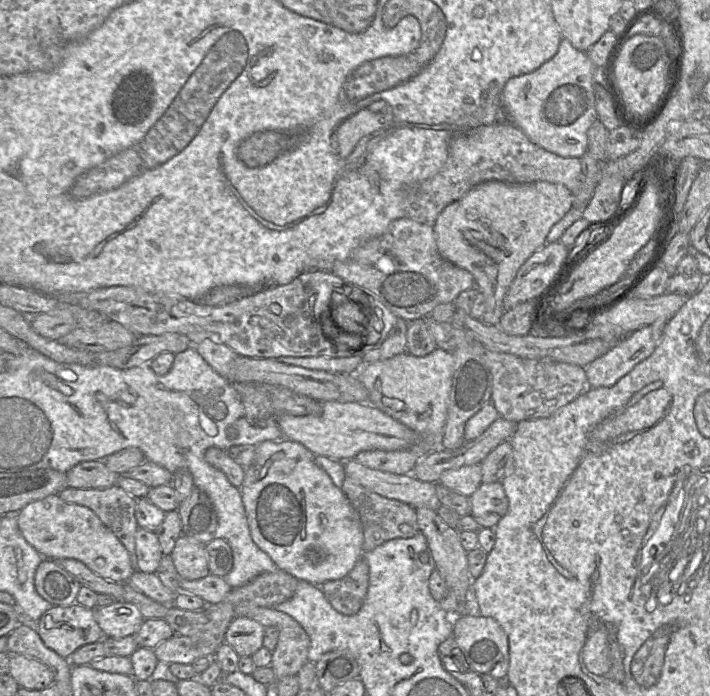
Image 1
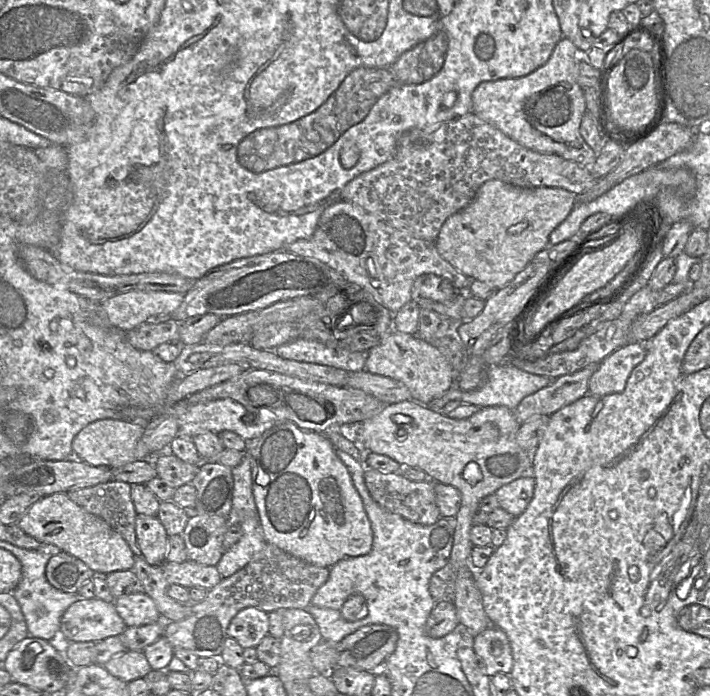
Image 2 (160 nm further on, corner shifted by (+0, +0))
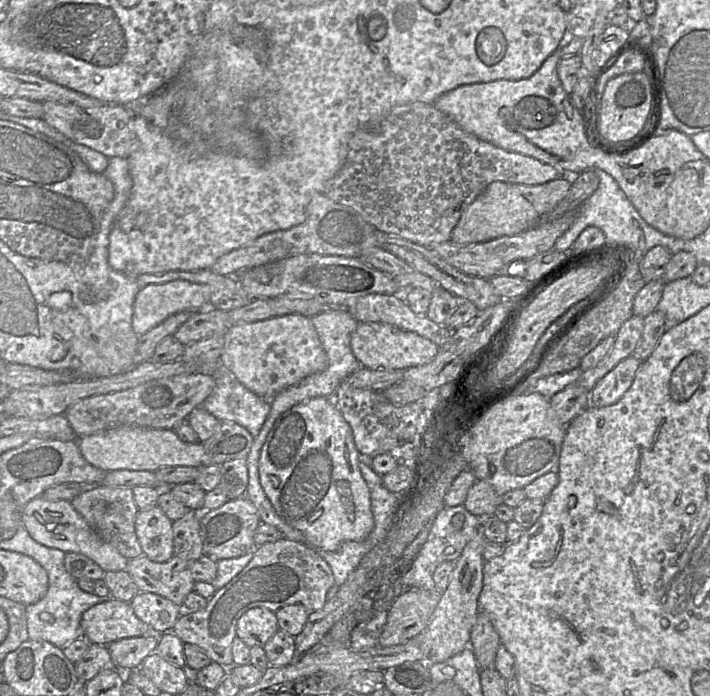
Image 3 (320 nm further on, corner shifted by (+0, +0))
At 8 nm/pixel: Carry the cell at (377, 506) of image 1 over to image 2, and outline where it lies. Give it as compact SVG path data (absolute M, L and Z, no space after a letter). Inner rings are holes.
M366 468L364 480L371 497L391 513L426 526L434 524L441 517L435 499L434 485L436 482L430 478L414 482L396 473L384 473L374 468Z

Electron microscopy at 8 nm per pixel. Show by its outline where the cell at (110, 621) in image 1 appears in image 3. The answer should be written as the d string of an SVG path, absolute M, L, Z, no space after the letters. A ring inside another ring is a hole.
M139 591L129 603L134 614L157 635L172 629L182 614L182 606L151 592Z

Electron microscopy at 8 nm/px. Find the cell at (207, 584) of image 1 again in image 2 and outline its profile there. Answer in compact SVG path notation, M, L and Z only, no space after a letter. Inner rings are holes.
M138 557L132 571L141 581L144 593L153 599L156 606L158 603L161 604L161 601L169 602L170 599L172 601L167 593L171 585L181 585L188 589L202 587L209 591L222 581L216 566L207 566L194 561L150 565L142 557Z

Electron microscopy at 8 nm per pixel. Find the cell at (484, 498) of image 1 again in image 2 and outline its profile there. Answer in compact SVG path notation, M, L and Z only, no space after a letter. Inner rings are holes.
M529 474L502 486L494 494L500 508L518 517L526 510L531 501L534 488L535 478Z

